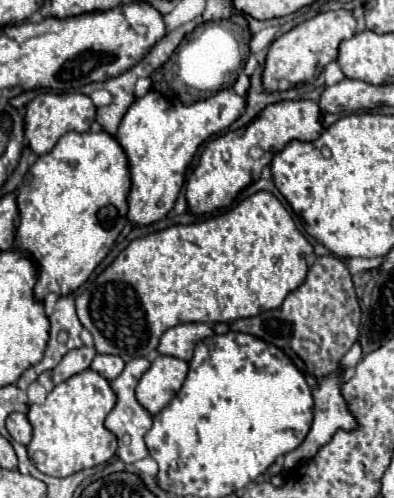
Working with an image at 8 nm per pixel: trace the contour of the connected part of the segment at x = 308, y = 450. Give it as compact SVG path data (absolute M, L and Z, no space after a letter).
M334 373L330 375L330 379L318 381L318 389L312 391L316 403L314 423L302 445L286 455L284 469L294 469L306 459L312 459L316 451L332 439L334 431L354 429L354 417L350 415L350 411L346 411L346 401L342 399L340 385L342 385L342 373Z

